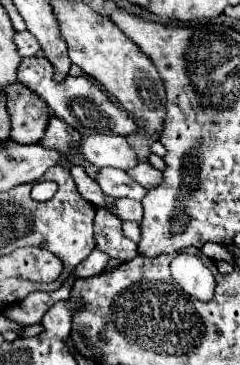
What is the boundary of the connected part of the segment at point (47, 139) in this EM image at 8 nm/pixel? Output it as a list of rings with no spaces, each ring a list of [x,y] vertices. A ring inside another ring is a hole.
[[[50,118],[50,124],[46,128],[46,134],[44,134],[44,140],[40,142],[44,148],[52,148],[52,150],[58,150],[64,158],[68,158],[70,162],[74,162],[76,166],[82,166],[84,172],[96,180],[100,168],[96,168],[94,164],[86,162],[82,156],[78,156],[78,152],[74,152],[74,148],[78,146],[78,142],[82,140],[80,132],[76,132],[74,128],[70,128],[64,120],[60,118]]]

